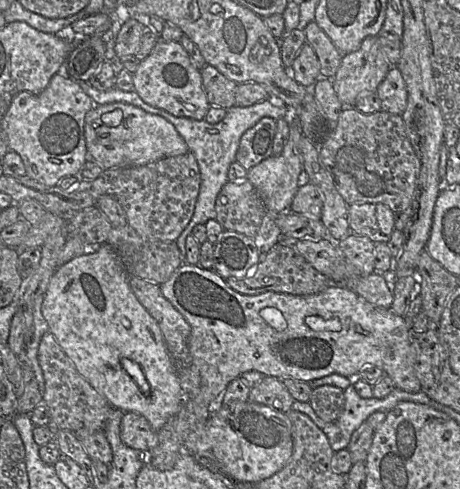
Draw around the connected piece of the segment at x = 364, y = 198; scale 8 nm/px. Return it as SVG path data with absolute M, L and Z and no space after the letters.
M345 107L335 128L319 145L320 159L331 173L346 203L382 203L394 213L412 207L419 177L419 160L407 136L402 115L378 111L364 114Z

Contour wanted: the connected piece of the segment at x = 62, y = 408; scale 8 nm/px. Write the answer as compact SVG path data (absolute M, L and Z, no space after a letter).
M50 331L45 333L38 349L38 361L43 371L45 390L42 403L49 409L55 428L76 432L82 428L104 430L112 409L116 409L100 395L77 371Z

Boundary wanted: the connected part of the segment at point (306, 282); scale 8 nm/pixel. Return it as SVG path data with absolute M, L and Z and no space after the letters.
M281 240L257 264L257 268L250 271L244 278L229 277L225 281L235 291L245 295L258 295L267 291L288 293L293 295L311 295L326 289L330 280L319 272L295 246L295 241Z

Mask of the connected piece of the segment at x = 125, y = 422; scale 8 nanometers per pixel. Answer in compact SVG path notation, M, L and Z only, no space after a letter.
M125 412L120 425L122 442L146 453L158 445L158 432L153 430L145 417L136 412Z

